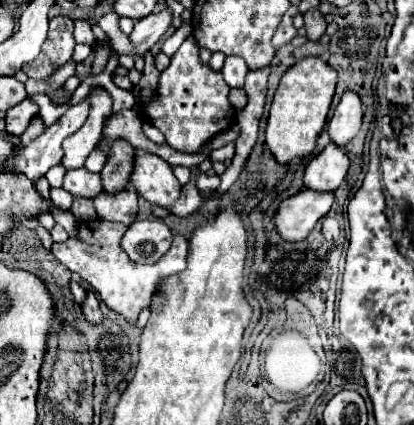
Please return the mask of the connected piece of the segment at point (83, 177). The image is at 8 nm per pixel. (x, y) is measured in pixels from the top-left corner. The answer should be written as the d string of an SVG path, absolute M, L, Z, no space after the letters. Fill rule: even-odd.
M69 169L63 179L63 189L69 191L73 197L95 197L101 193L101 177L97 173L81 169Z

